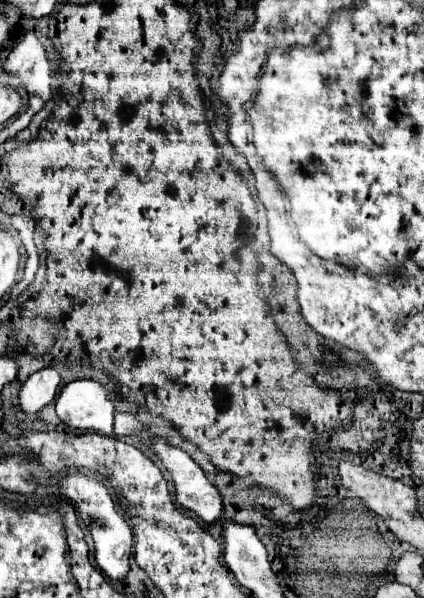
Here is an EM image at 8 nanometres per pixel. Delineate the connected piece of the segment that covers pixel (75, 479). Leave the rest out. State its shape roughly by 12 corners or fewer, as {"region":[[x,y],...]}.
{"region":[[82,471],[60,479],[94,541],[94,559],[124,579],[132,531],[104,481]]}

